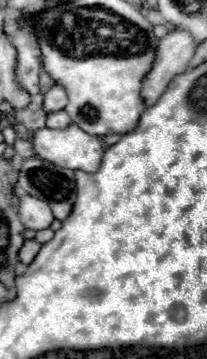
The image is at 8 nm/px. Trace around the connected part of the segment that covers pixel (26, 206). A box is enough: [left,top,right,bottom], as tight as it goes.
[18,195,54,231]

